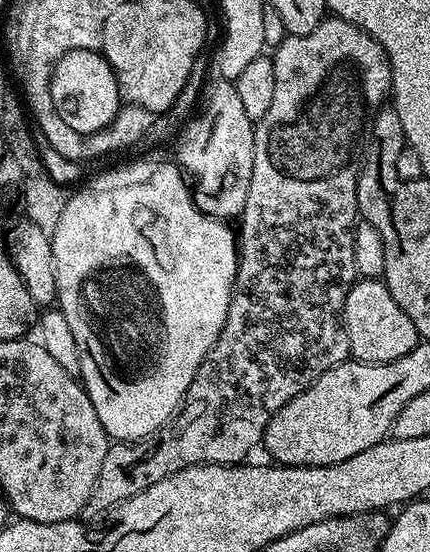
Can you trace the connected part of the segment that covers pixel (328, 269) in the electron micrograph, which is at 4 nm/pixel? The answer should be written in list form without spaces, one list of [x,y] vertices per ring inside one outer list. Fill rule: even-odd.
[[[324,17],[313,29],[313,33],[304,35],[288,35],[281,46],[273,51],[273,105],[269,105],[265,117],[255,123],[255,140],[253,141],[253,181],[249,181],[249,197],[245,197],[245,209],[237,220],[237,258],[235,261],[235,284],[231,290],[229,313],[225,317],[225,325],[213,345],[213,349],[203,359],[203,364],[197,369],[189,389],[185,393],[178,411],[171,420],[154,435],[144,439],[130,441],[115,441],[108,446],[105,462],[101,465],[101,473],[97,473],[97,485],[83,506],[82,518],[94,520],[100,513],[106,513],[111,508],[124,503],[129,497],[149,489],[149,485],[157,485],[165,477],[177,473],[181,469],[202,467],[204,463],[220,465],[239,465],[254,447],[258,448],[263,442],[265,425],[297,393],[301,393],[317,377],[321,377],[329,369],[348,362],[351,350],[349,337],[343,327],[343,310],[345,297],[349,289],[357,282],[357,272],[353,261],[353,241],[355,240],[355,224],[360,222],[359,206],[357,205],[357,181],[359,180],[359,164],[365,150],[365,136],[368,134],[372,118],[388,102],[391,95],[391,66],[385,49],[369,33],[365,33],[357,25],[338,17]]]

